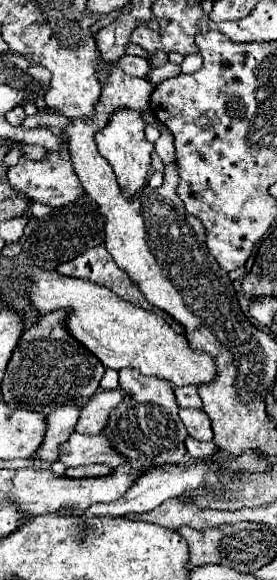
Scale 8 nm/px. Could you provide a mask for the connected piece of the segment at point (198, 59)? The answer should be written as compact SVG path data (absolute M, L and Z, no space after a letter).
M188 55L186 59L184 59L184 63L180 65L182 67L182 73L194 73L194 71L198 71L200 67L202 67L202 55Z

